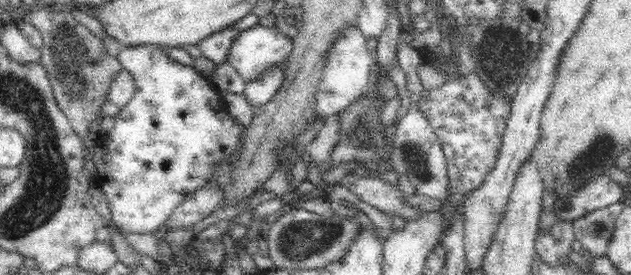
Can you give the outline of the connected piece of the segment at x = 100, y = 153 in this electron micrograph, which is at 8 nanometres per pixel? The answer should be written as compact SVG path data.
M123 45L118 60L133 76L136 90L131 101L115 116L114 127L106 133L103 145L95 145L91 151L91 159L96 167L96 176L100 177L97 178L97 186L106 195L112 225L123 234L153 233L167 223L168 217L182 201L205 185L213 175L215 163L228 159L245 130L227 114L219 92L206 75L167 57L158 46Z

